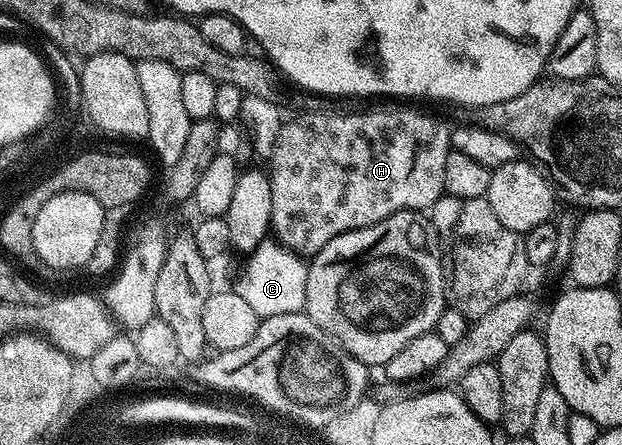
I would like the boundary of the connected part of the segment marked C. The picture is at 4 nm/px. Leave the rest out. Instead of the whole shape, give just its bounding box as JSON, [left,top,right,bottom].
[236,238,307,318]

